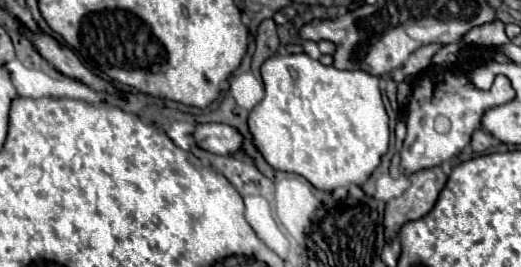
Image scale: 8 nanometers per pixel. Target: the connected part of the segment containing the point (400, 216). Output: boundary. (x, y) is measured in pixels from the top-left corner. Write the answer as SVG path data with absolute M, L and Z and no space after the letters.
M440 166L410 174L410 186L404 190L404 194L386 202L386 214L384 214L386 240L394 238L404 222L418 220L424 214L428 214L444 184L446 174L442 172Z

